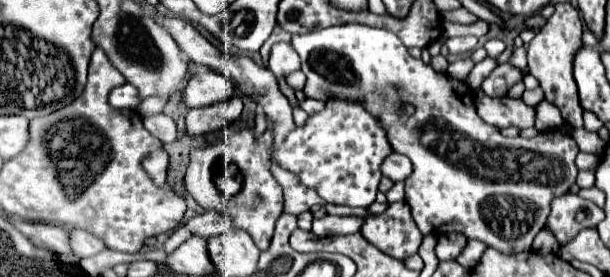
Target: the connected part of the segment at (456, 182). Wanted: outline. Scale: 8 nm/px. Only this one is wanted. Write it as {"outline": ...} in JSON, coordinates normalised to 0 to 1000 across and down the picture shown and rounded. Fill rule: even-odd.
{"outline":[[[572,83],[520,105],[497,126],[484,119],[477,126],[477,155],[490,191],[497,264],[503,271],[503,300],[497,321],[503,350],[523,365],[536,365],[543,350],[575,350],[595,365],[605,408],[625,422],[641,531],[674,574],[677,625],[664,653],[664,726],[670,733],[677,791],[693,848],[749,834],[759,841],[766,863],[785,863],[818,899],[821,913],[870,906],[877,848],[893,812],[903,718],[930,697],[933,675],[943,661],[943,567],[949,552],[949,531],[939,495],[923,487],[916,466],[884,480],[874,502],[825,495],[811,451],[798,451],[779,408],[779,379],[772,365],[775,336],[762,292],[749,292],[733,264],[716,264],[690,213],[677,213],[661,155],[634,105]],[[657,372],[680,379],[680,415],[661,422]],[[880,509],[887,509],[887,523],[900,509],[893,531],[887,531],[887,552],[874,545]],[[880,552],[897,560],[907,603],[907,639],[893,610],[893,574],[880,567]]]}

